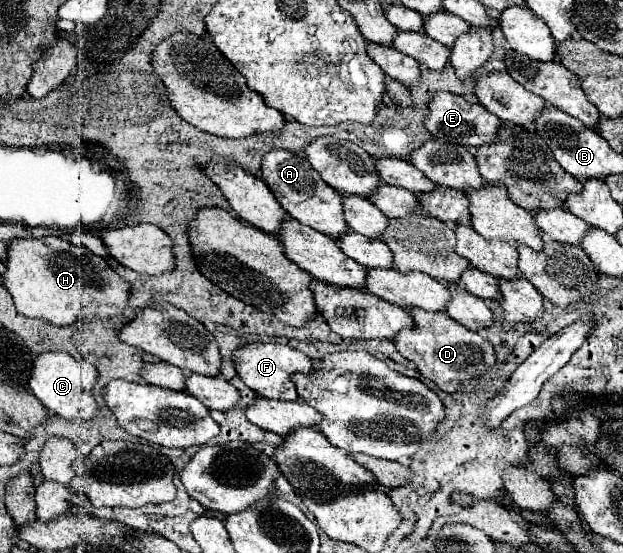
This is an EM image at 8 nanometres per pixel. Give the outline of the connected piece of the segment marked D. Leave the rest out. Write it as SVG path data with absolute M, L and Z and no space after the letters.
M407 307L415 325L409 331L399 331L393 337L397 351L409 359L419 373L433 381L441 391L453 393L461 387L461 383L471 381L473 377L483 375L485 371L495 367L495 349L493 345L479 333L461 327L455 319L451 319L445 311L423 311L419 307Z

